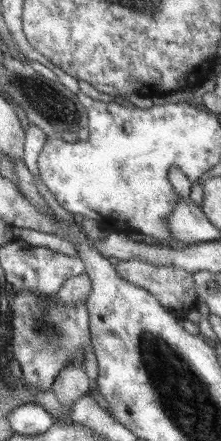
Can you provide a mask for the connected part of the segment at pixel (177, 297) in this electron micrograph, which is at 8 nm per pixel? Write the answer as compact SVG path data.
M118 260L114 266L120 278L126 278L130 284L144 288L150 292L154 298L158 298L158 304L162 304L166 310L170 310L178 320L186 320L190 312L198 308L198 286L194 286L194 274L186 272L184 268L176 264L166 264L166 266L156 266L146 260Z

